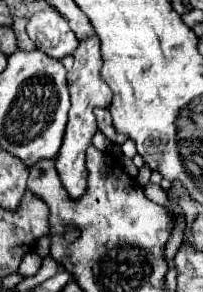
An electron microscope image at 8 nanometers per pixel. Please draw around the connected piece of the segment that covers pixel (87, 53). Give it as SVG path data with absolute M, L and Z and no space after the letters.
M97 35L85 37L79 41L79 47L75 51L75 63L73 69L67 73L67 83L69 83L69 93L71 93L71 109L69 109L69 123L63 139L63 147L57 155L57 171L61 177L63 187L69 191L73 199L81 197L85 193L85 183L87 183L87 167L85 167L85 149L91 143L93 133L97 131L97 119L93 109L95 107L109 107L111 103L111 89L109 85L99 77L101 69L101 55L99 55L99 43Z

